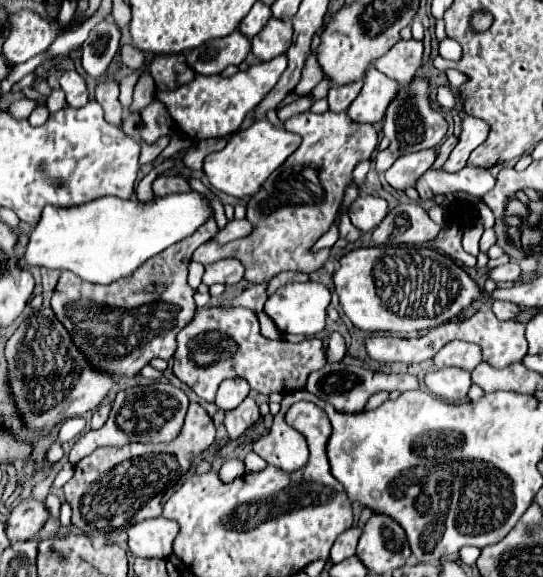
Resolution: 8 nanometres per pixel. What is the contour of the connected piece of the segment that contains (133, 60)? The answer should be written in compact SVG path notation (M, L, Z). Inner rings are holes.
M123 46L121 56L123 56L123 62L125 62L129 68L135 68L135 70L139 70L139 68L143 66L143 60L145 60L143 52L139 52L139 50L133 48L133 46Z

